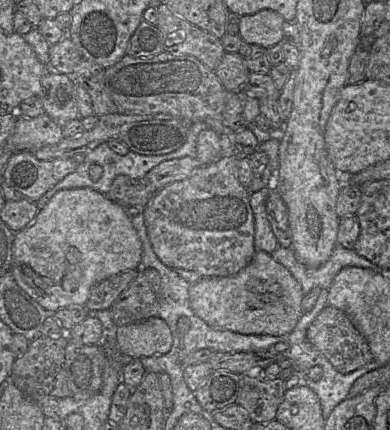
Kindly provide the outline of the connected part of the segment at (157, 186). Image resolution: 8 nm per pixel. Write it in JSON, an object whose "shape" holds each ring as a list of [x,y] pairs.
{"shape":[[[182,157],[161,162],[140,180],[151,192],[158,192],[165,186],[188,178],[202,164],[197,158]]]}

